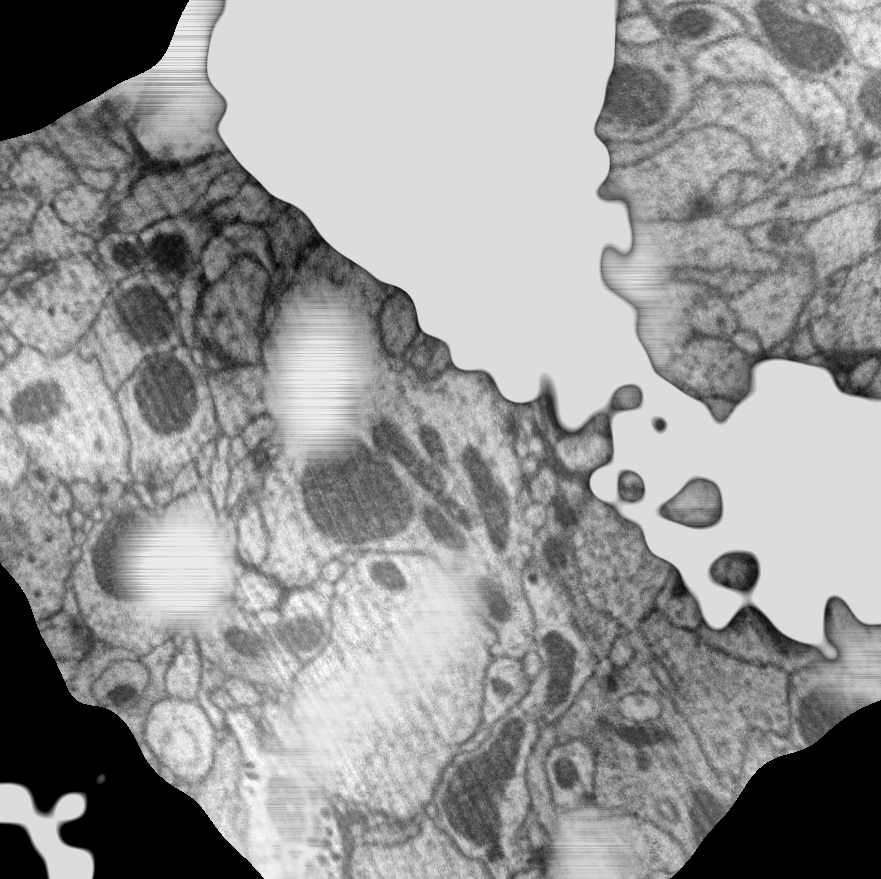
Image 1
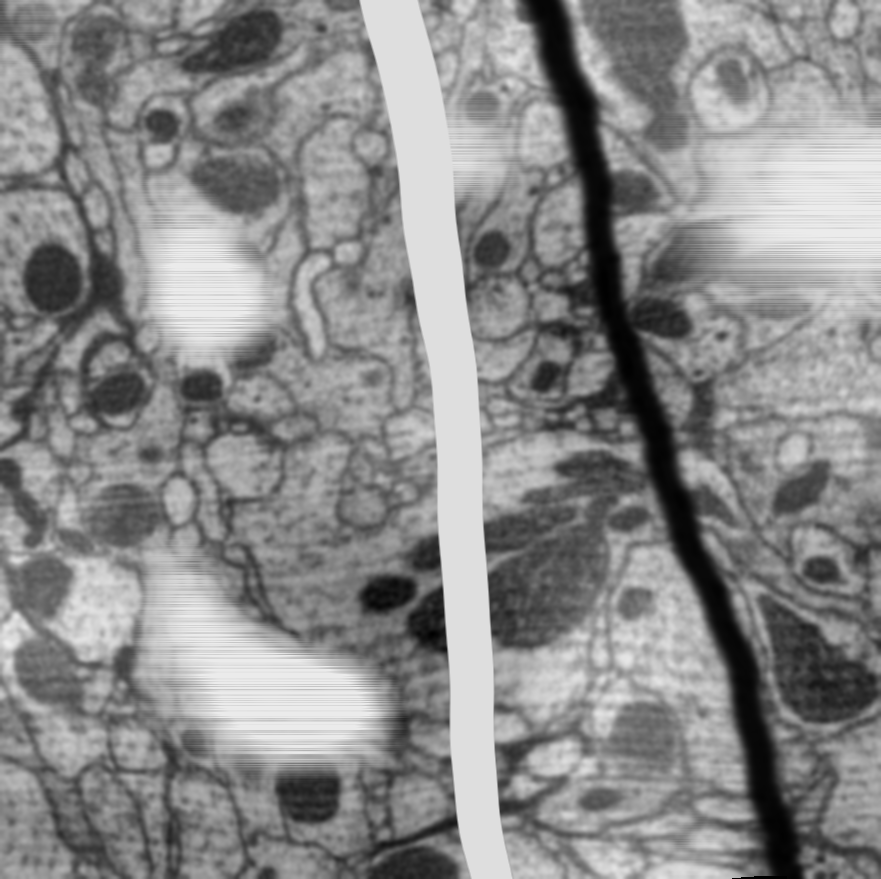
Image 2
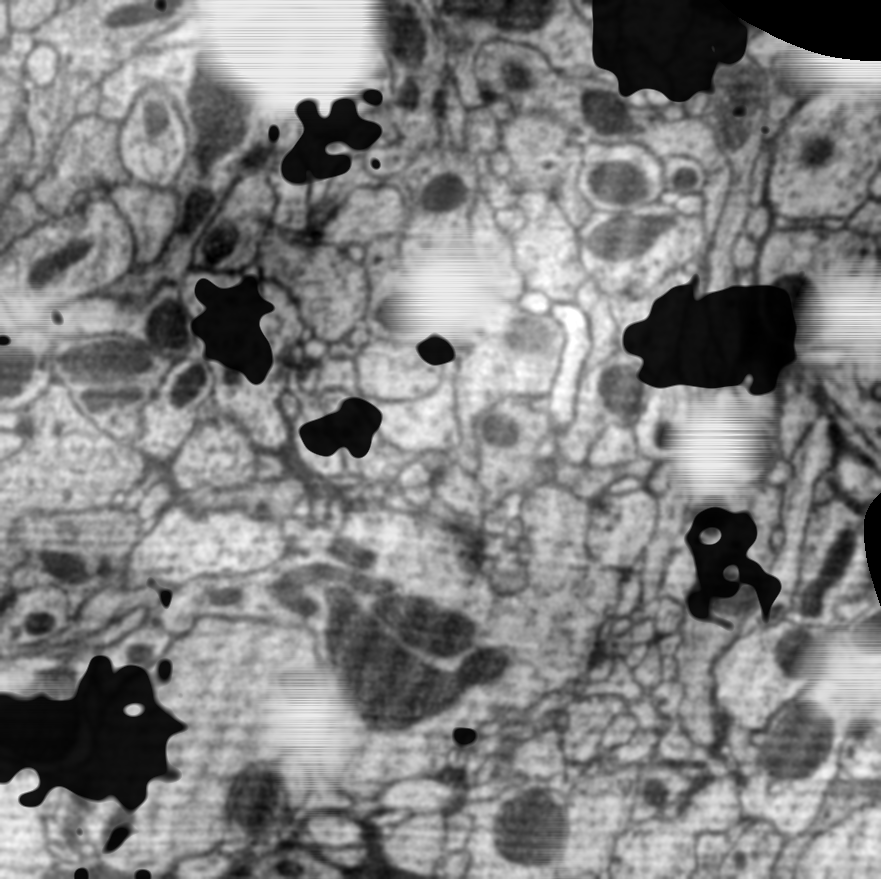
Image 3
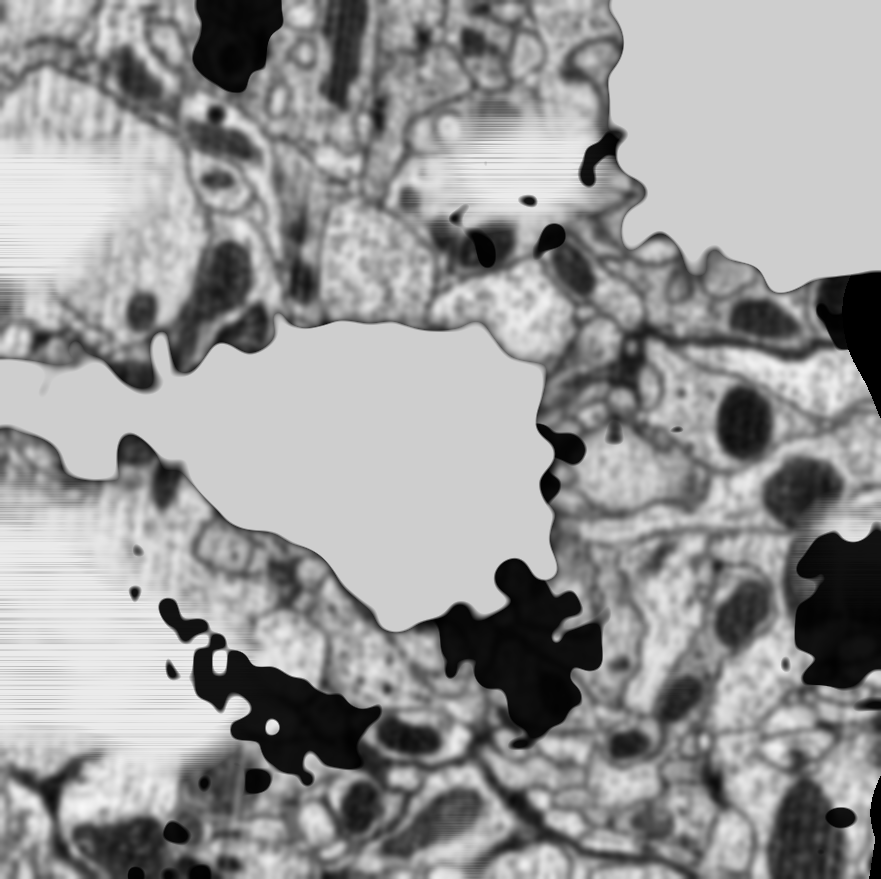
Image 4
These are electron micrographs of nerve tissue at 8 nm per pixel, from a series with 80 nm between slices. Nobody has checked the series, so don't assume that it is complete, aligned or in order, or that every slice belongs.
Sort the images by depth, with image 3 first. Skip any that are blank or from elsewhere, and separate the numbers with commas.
3, 2, 1, 4

